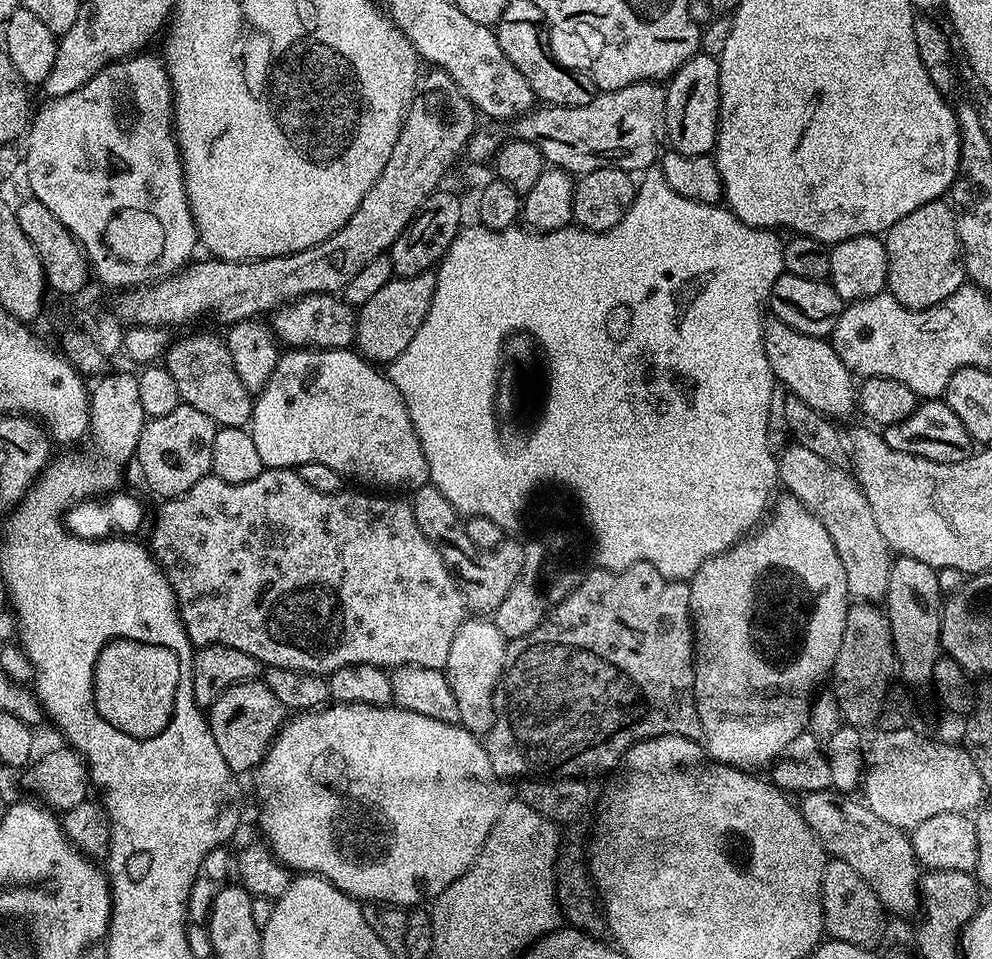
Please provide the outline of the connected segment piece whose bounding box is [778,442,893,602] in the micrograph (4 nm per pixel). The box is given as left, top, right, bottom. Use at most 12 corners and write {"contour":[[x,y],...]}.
{"contour":[[795,442],[778,480],[826,526],[849,593],[883,601],[893,557],[848,468]]}

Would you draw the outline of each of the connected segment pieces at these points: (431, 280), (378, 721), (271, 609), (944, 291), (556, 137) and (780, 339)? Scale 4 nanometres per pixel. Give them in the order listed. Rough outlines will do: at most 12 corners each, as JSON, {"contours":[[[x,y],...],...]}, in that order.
{"contours":[[[432,270],[386,282],[356,313],[355,351],[397,360],[430,310]],[[332,702],[254,769],[281,864],[412,906],[498,774],[459,723]],[[209,474],[150,551],[193,645],[443,669],[466,616],[396,494]],[[931,200],[883,237],[887,291],[929,308],[966,283],[956,213]],[[663,83],[545,105],[513,121],[574,176],[643,172],[667,135]],[[772,318],[773,377],[829,418],[857,411],[858,384],[827,339]]]}

